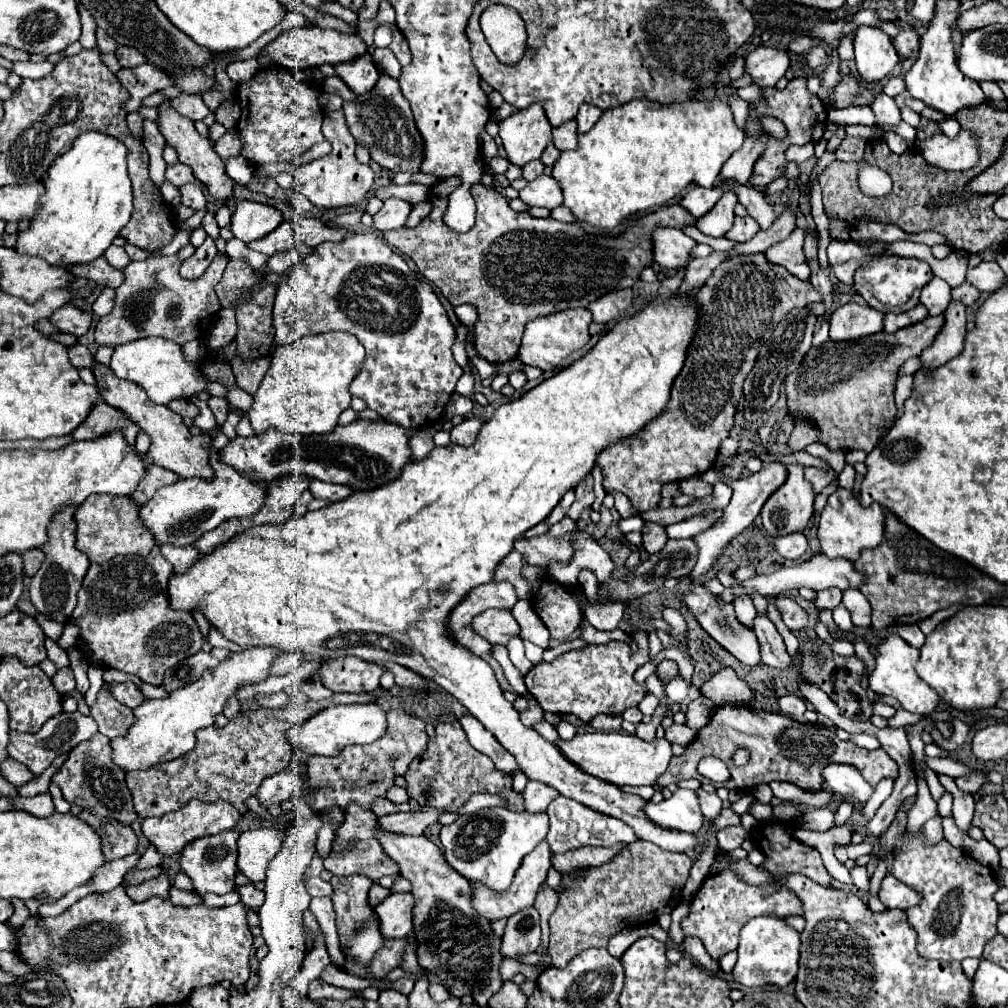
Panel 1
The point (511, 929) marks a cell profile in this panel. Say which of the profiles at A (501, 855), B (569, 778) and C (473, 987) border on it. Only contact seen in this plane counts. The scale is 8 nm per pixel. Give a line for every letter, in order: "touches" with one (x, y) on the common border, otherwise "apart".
A: apart
B: apart
C: touches (500, 948)

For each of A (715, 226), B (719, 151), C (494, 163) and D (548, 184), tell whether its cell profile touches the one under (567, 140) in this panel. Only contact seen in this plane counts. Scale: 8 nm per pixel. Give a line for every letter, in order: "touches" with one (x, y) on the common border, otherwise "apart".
A: apart
B: touches (576, 148)
C: apart
D: apart

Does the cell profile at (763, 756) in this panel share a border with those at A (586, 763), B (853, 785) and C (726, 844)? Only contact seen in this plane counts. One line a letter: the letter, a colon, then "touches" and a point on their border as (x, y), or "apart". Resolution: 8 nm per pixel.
A: touches (666, 769)
B: touches (850, 765)
C: apart

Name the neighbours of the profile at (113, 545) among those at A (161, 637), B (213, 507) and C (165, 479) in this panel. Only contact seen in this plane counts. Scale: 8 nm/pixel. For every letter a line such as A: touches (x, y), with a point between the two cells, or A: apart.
A: touches (125, 555)
B: touches (147, 527)
C: touches (134, 500)

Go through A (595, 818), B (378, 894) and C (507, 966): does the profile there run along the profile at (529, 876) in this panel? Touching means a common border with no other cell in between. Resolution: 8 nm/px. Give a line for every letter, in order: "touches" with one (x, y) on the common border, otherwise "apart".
A: touches (548, 845)
B: apart
C: apart

